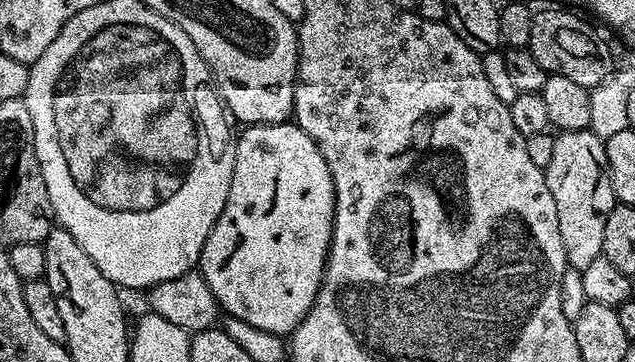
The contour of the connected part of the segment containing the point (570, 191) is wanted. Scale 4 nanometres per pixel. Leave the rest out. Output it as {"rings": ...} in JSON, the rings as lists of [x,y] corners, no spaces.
{"rings":[[[591,130],[560,132],[555,137],[551,162],[543,170],[547,189],[555,197],[555,213],[559,213],[559,237],[563,237],[566,264],[583,272],[602,255],[603,229],[615,205],[604,140]]]}

